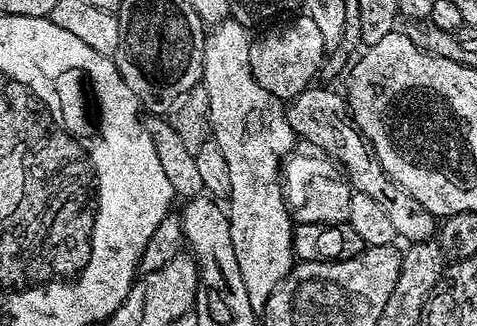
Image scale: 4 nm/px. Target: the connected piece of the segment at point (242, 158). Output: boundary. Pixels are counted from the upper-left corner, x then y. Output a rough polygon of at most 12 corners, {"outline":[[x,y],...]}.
{"outline":[[247,27],[205,36],[231,243],[264,308],[295,265],[283,164],[295,136],[251,73]]}

